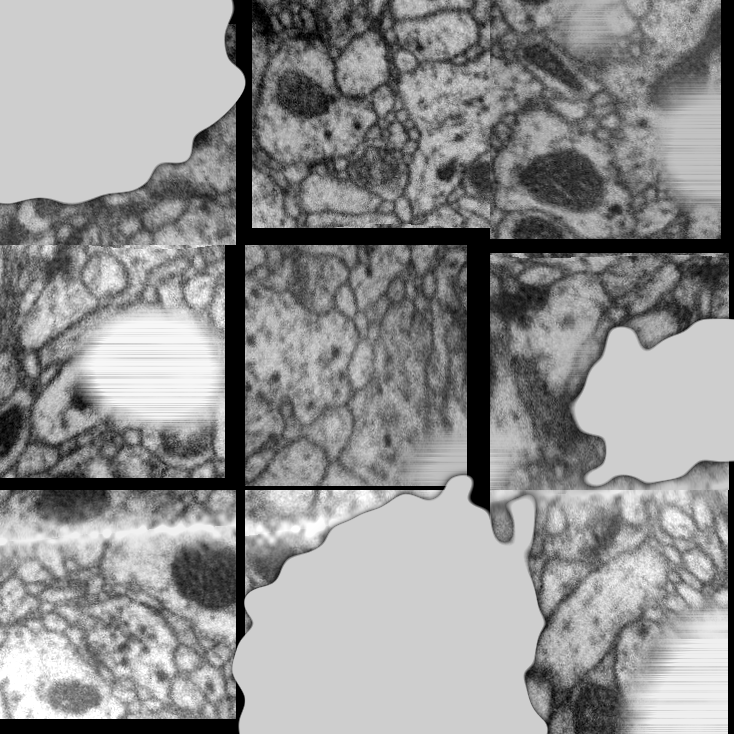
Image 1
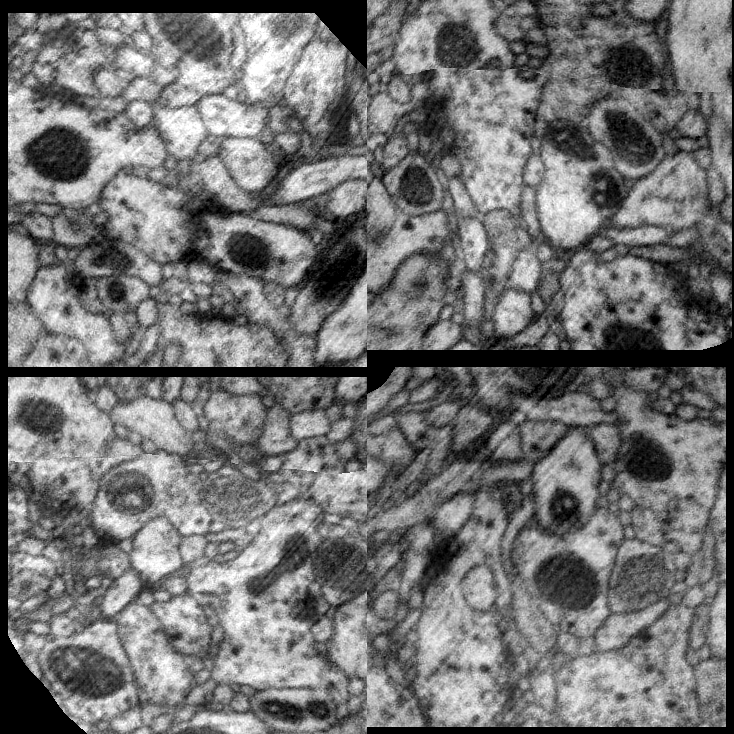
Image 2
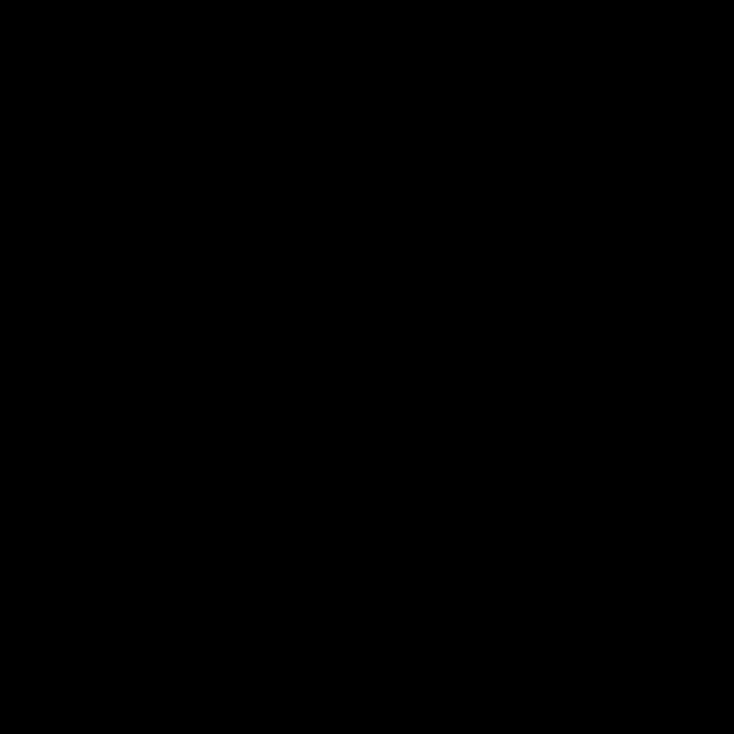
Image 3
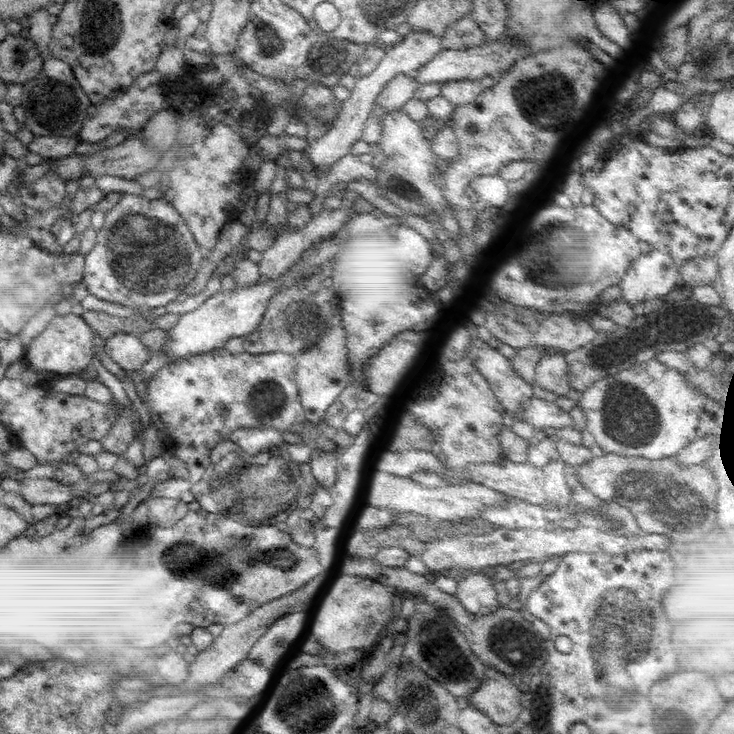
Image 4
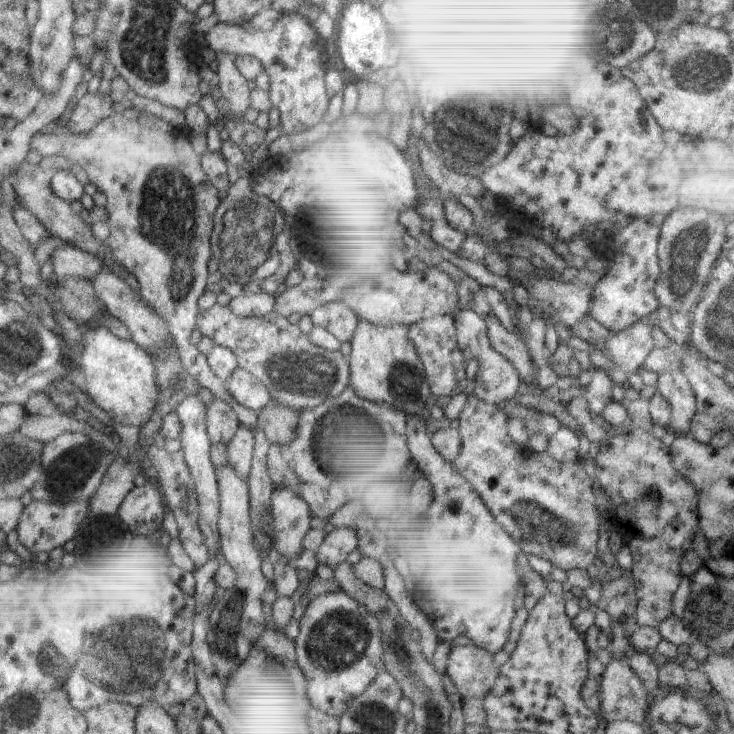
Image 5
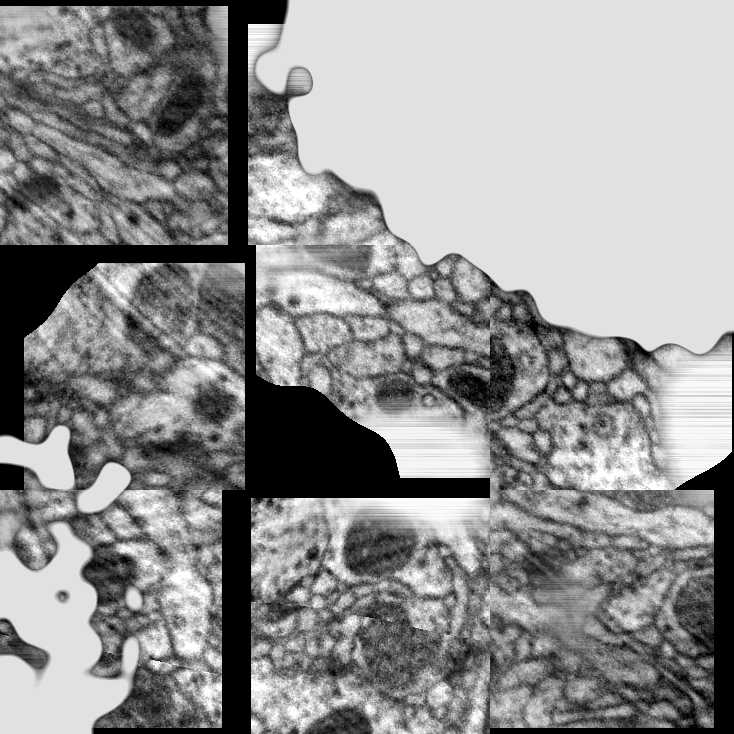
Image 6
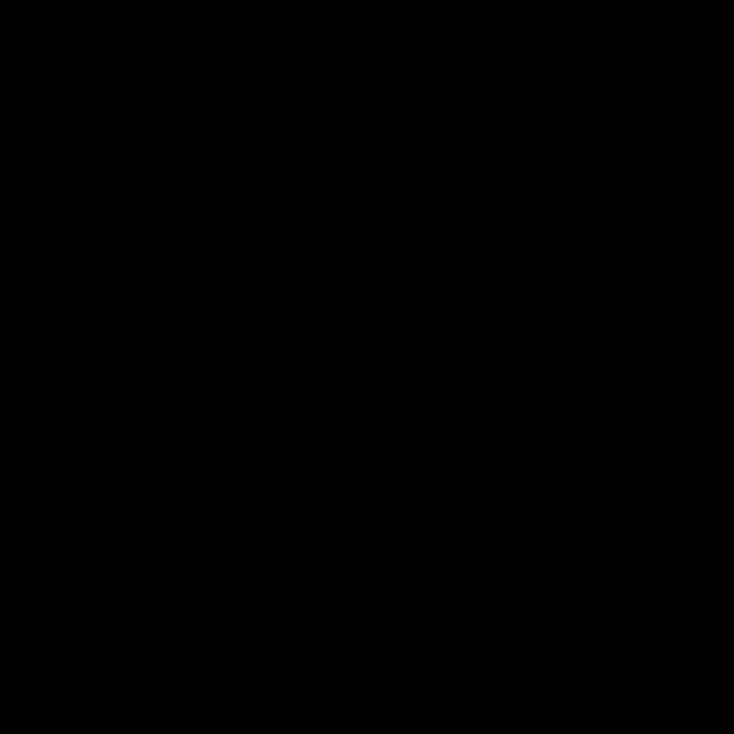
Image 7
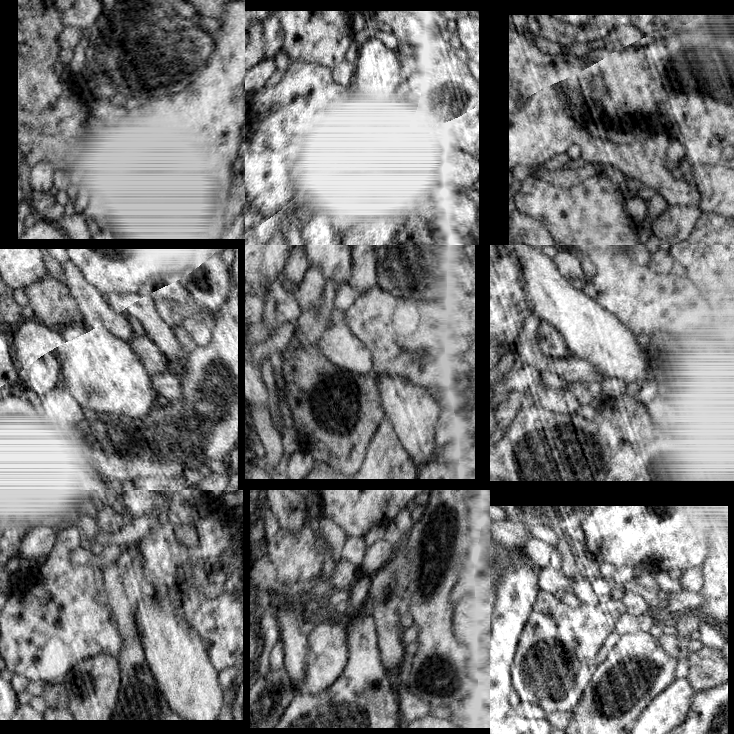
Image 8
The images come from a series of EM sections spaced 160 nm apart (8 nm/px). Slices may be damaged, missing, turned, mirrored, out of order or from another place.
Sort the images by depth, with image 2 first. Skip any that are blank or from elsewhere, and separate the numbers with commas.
2, 1, 8, 6, 4, 5

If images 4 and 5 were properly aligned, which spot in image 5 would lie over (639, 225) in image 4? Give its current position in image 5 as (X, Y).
(516, 654)

